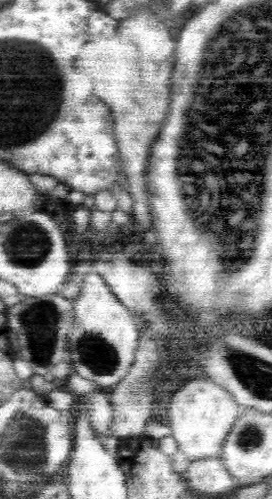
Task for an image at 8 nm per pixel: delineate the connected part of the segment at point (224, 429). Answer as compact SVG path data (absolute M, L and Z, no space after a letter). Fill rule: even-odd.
M194 378L182 384L174 396L171 394L170 408L164 416L177 442L177 450L191 463L199 458L220 457L226 435L243 411L242 405L230 396L230 391L211 378Z

